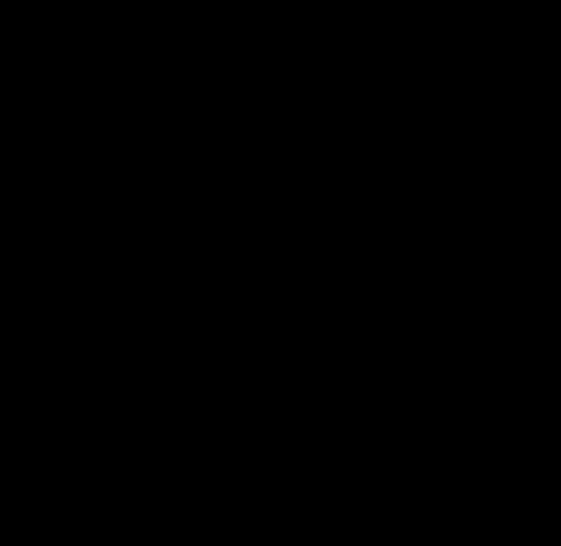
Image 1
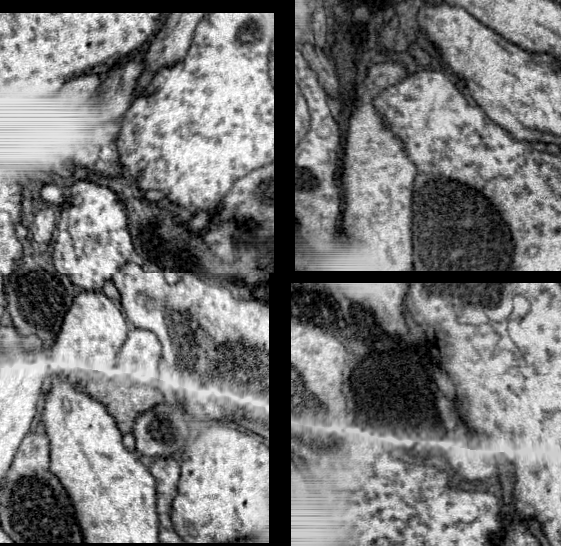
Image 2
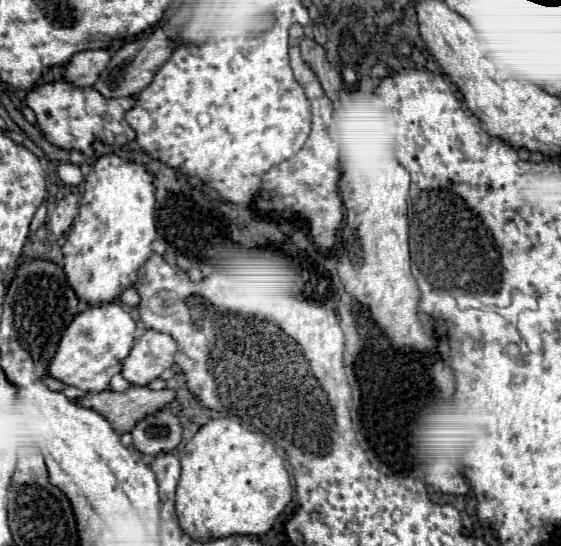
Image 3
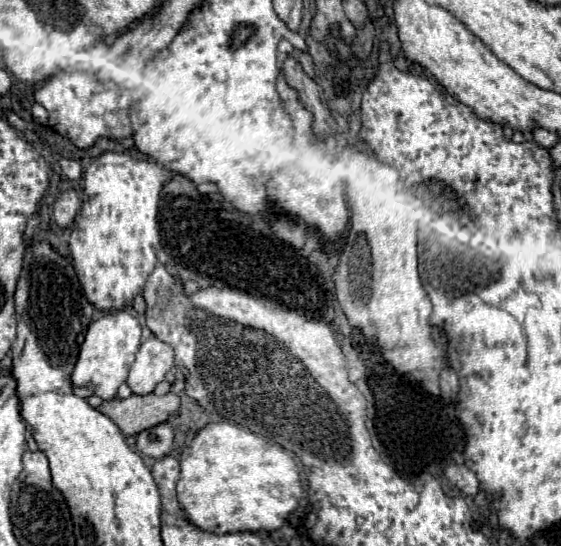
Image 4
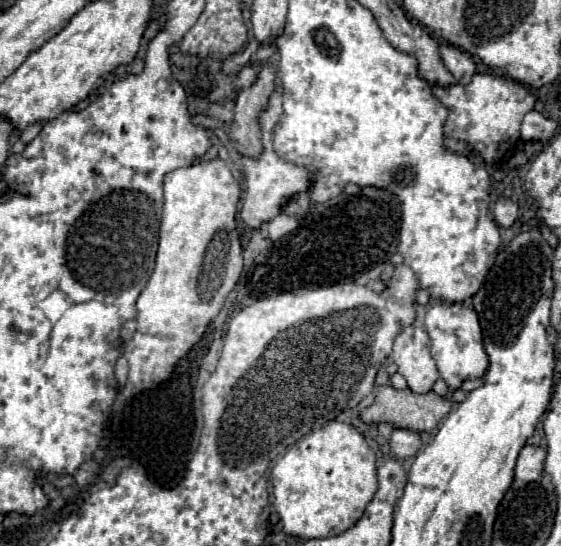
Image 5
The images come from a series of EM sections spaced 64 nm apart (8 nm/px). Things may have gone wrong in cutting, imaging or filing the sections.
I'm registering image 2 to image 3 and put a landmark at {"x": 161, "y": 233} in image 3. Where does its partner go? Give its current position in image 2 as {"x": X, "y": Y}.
{"x": 141, "y": 250}

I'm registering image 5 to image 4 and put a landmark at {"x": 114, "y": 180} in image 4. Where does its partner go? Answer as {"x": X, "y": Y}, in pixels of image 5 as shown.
{"x": 454, "y": 185}

